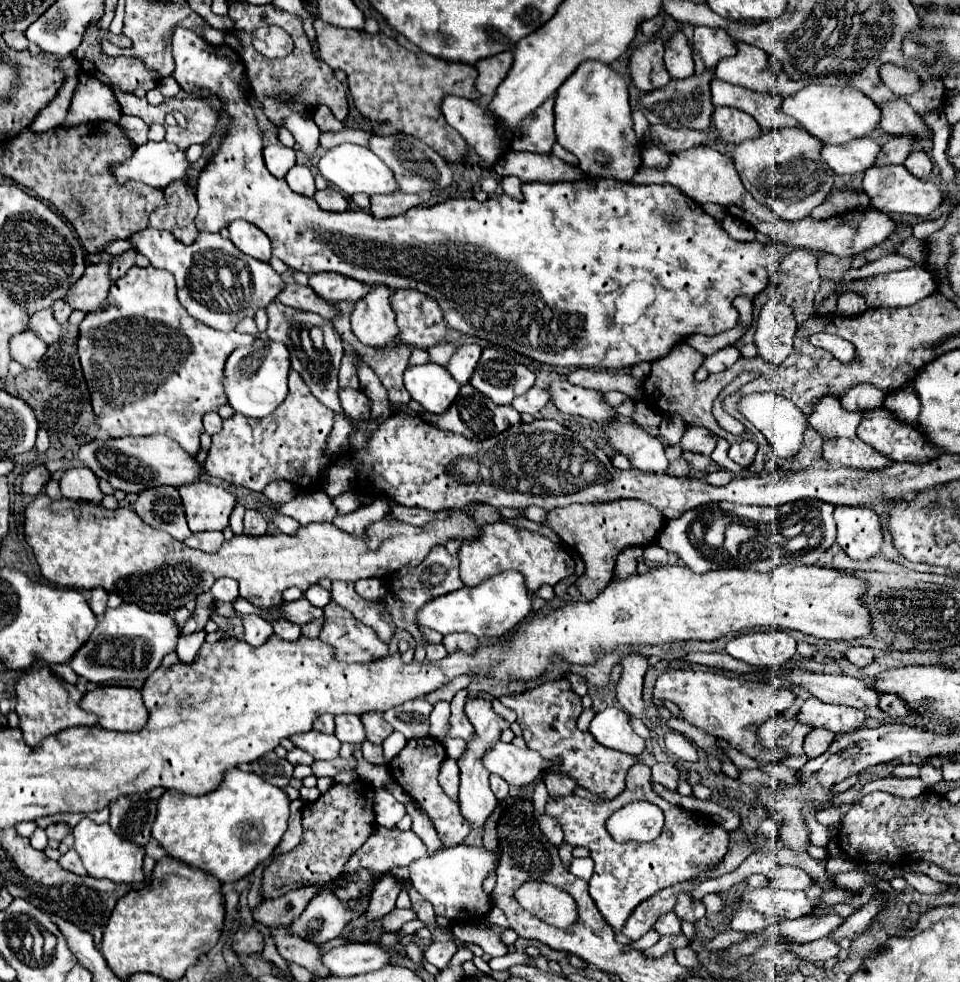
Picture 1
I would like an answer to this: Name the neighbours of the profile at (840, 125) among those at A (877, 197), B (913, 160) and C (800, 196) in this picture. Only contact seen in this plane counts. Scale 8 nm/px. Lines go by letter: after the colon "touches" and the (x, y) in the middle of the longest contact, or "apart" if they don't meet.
A: apart
B: apart
C: touches (811, 134)

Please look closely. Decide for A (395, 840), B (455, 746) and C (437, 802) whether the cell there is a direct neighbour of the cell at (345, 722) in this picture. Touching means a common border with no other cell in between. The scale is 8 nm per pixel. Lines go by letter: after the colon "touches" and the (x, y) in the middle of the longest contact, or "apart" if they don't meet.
A: apart
B: apart
C: apart

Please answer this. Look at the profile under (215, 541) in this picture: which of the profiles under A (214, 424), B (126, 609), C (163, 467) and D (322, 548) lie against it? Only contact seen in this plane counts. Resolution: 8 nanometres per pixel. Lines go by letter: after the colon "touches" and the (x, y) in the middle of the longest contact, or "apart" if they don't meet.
A: apart
B: apart
C: apart
D: touches (203, 550)

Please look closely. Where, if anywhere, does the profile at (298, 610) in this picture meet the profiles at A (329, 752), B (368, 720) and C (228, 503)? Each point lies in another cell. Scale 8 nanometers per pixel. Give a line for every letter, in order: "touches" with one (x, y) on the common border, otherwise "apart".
A: apart
B: apart
C: apart

